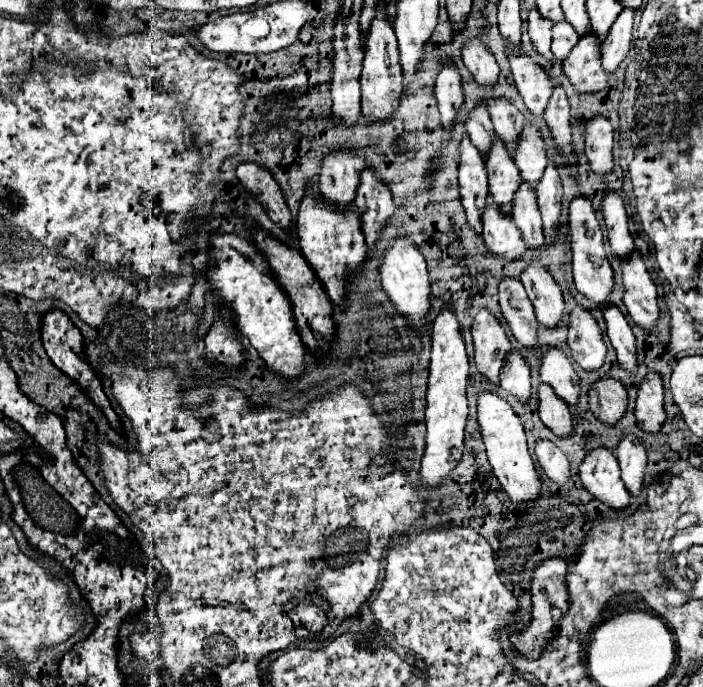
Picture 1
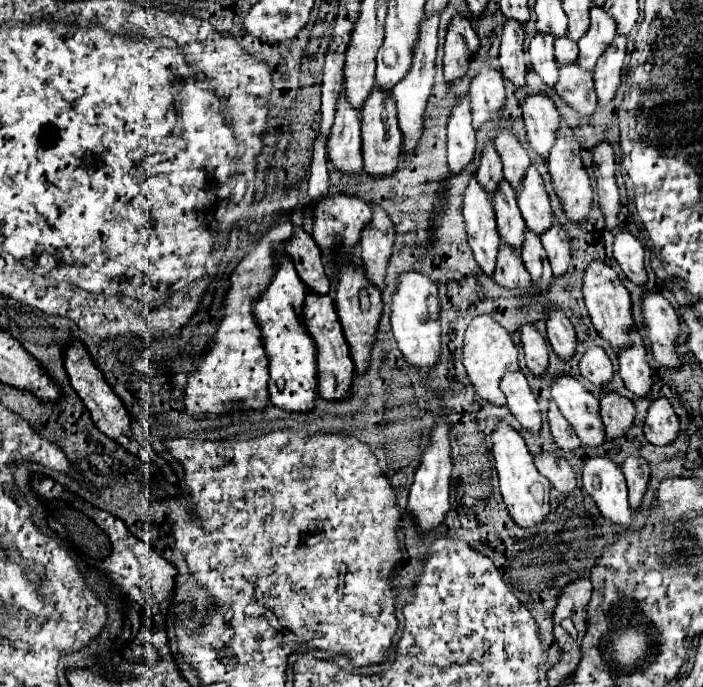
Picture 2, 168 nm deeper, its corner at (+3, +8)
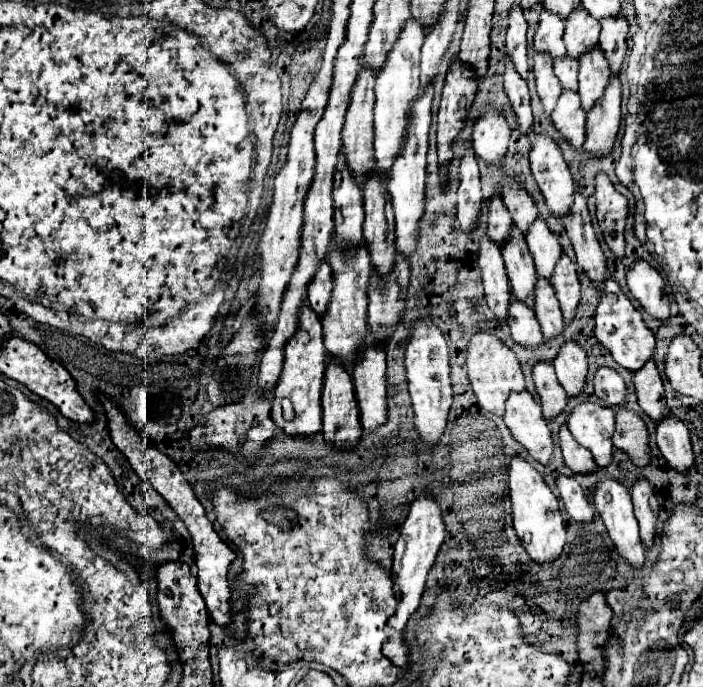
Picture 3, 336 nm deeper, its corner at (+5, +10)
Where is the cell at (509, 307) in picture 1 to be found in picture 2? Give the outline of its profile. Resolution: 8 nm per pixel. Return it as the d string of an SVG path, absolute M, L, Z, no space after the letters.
M523 322L519 326L519 336L521 336L527 368L533 374L543 374L547 368L547 360L549 360L547 340L541 336L541 332L531 322Z

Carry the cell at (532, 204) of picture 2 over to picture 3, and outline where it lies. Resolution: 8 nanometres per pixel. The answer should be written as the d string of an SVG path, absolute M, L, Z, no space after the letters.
M537 218L531 224L531 228L527 232L527 246L529 246L529 252L537 266L537 274L549 280L557 260L561 258L561 246L559 246L555 234L547 228L543 218Z

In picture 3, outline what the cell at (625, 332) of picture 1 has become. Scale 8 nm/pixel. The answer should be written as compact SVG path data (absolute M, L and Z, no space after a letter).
M647 362L643 370L637 370L633 374L635 380L635 392L639 398L639 406L643 408L643 412L657 424L663 418L667 418L669 406L665 404L665 390L663 390L663 380L659 376L659 370L655 366L655 362Z

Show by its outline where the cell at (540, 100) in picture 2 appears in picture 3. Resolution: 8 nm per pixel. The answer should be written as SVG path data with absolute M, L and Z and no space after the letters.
M533 134L533 150L529 154L529 160L531 174L541 188L551 214L555 218L565 218L567 214L571 214L575 186L559 146L549 136Z

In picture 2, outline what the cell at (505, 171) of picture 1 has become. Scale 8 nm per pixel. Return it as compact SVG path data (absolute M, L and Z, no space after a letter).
M501 180L499 188L491 196L495 214L497 214L497 230L501 234L501 240L511 244L517 252L521 252L523 244L523 232L525 232L525 220L517 208L515 190L507 180Z

